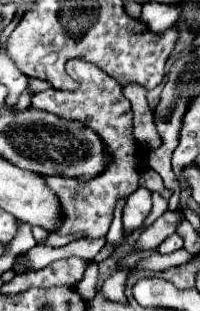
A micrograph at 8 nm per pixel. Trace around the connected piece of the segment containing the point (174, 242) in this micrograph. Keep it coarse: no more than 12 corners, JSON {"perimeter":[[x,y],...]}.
{"perimeter":[[171,235],[157,247],[157,253],[173,253],[183,247],[179,235]]}

